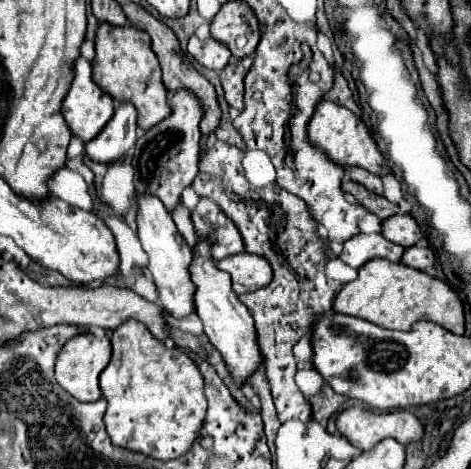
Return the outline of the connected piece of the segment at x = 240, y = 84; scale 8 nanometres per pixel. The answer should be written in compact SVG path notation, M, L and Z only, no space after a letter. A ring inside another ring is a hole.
M242 58L236 62L230 62L222 72L220 72L220 82L226 92L226 102L238 110L244 108L244 76L248 74L252 66L252 58Z

